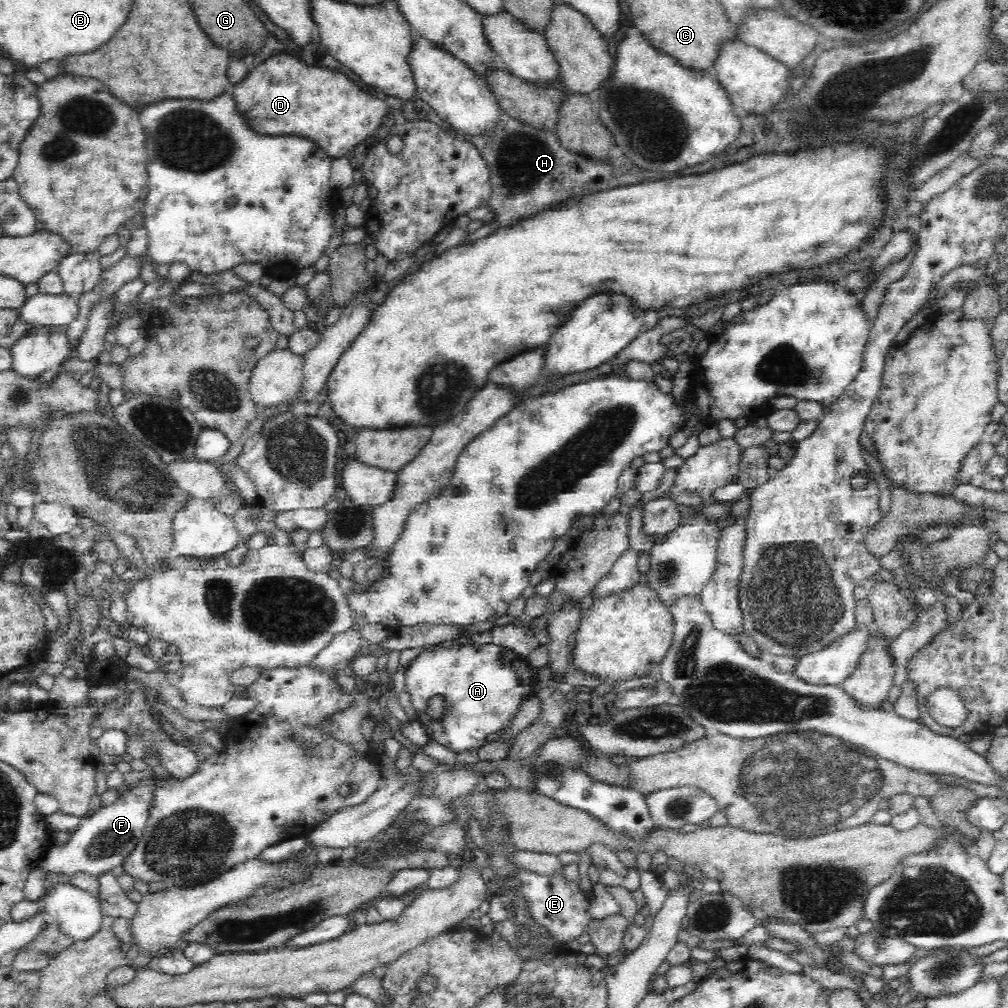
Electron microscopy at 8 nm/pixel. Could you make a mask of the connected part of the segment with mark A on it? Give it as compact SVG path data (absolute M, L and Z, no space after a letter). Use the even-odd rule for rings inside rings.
M470 640L467 643L451 645L426 645L406 667L405 691L410 695L411 706L417 712L416 722L420 722L424 727L428 739L440 742L454 754L460 754L476 752L486 741L491 740L496 732L509 728L522 702L530 696L535 683L536 676L532 674L526 658L499 644L472 643ZM436 696L444 700L444 712L440 718L432 718L428 714L428 704Z

